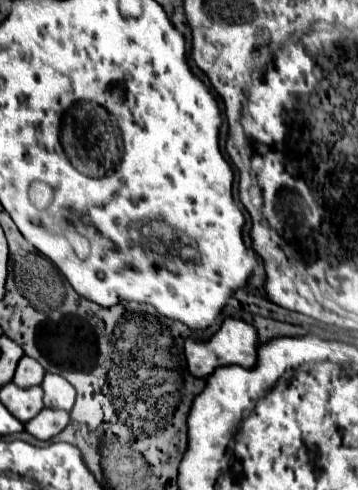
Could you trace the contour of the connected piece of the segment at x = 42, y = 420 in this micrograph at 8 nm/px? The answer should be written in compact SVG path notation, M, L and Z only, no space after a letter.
M43 408L39 416L25 424L25 430L37 440L51 440L57 436L69 422L69 414L55 408Z

